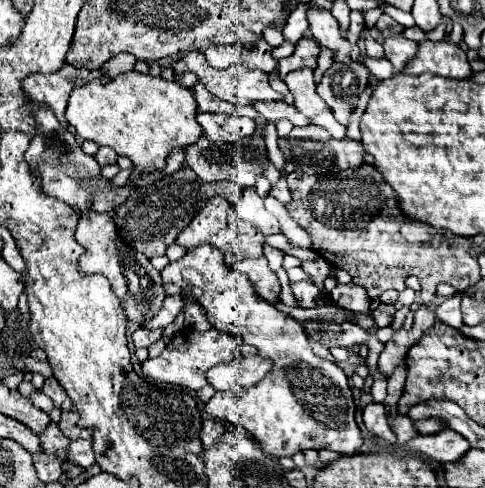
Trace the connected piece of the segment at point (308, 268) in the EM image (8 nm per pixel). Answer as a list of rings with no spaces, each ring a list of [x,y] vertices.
[[[316,260],[316,262],[304,262],[302,270],[308,272],[312,276],[312,282],[318,284],[320,288],[324,288],[324,280],[330,276],[330,264],[326,264],[326,260]]]

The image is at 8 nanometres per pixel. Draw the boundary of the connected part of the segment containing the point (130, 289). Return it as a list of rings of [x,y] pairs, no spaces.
[[[88,212],[78,222],[76,240],[86,248],[84,256],[78,260],[78,270],[84,276],[104,274],[110,280],[112,292],[122,302],[130,322],[144,326],[144,322],[152,320],[158,314],[158,308],[162,308],[162,302],[166,298],[160,272],[150,264],[146,256],[134,252],[134,248],[130,248],[128,244],[124,244],[124,240],[120,240],[116,226],[112,224],[112,216]]]

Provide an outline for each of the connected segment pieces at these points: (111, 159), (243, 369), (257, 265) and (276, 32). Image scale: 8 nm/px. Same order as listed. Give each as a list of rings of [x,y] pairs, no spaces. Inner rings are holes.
[[[100,148],[98,152],[96,152],[96,162],[100,164],[100,166],[108,166],[108,164],[114,164],[116,162],[116,158],[118,158],[118,154],[112,150],[112,148]]]
[[[236,356],[236,360],[228,364],[218,364],[206,372],[208,384],[212,384],[216,390],[238,390],[238,388],[250,388],[258,384],[266,374],[270,372],[270,360],[262,360],[262,356]]]
[[[266,256],[246,258],[238,264],[234,264],[234,270],[244,272],[250,278],[250,282],[252,282],[254,290],[258,292],[258,296],[262,296],[266,302],[270,302],[270,304],[278,302],[278,294],[280,294],[278,276],[270,270]]]
[[[270,26],[270,28],[266,28],[266,32],[264,32],[264,36],[262,36],[272,48],[278,48],[284,40],[282,40],[282,28],[276,28],[276,26]]]

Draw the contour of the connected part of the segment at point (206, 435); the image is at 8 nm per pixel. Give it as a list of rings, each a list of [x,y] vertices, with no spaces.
[[[204,420],[202,422],[202,430],[200,430],[200,442],[202,442],[202,446],[208,448],[210,444],[214,444],[222,436],[222,432],[224,432],[224,426],[220,422]]]

